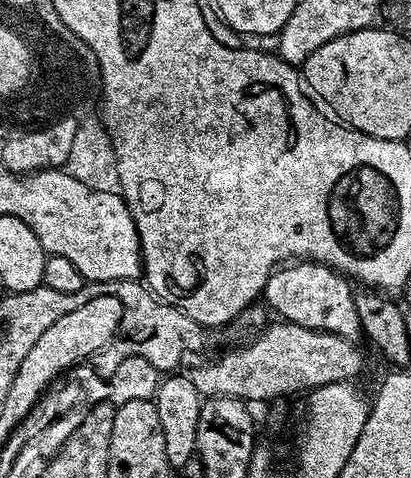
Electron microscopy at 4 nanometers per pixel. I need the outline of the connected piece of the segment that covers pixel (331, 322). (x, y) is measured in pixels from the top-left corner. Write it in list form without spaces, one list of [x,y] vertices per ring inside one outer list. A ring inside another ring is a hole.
[[[292,261],[277,267],[266,281],[262,299],[268,311],[277,311],[280,314],[277,316],[285,323],[334,333],[343,339],[355,340],[361,334],[353,284],[324,263]]]

